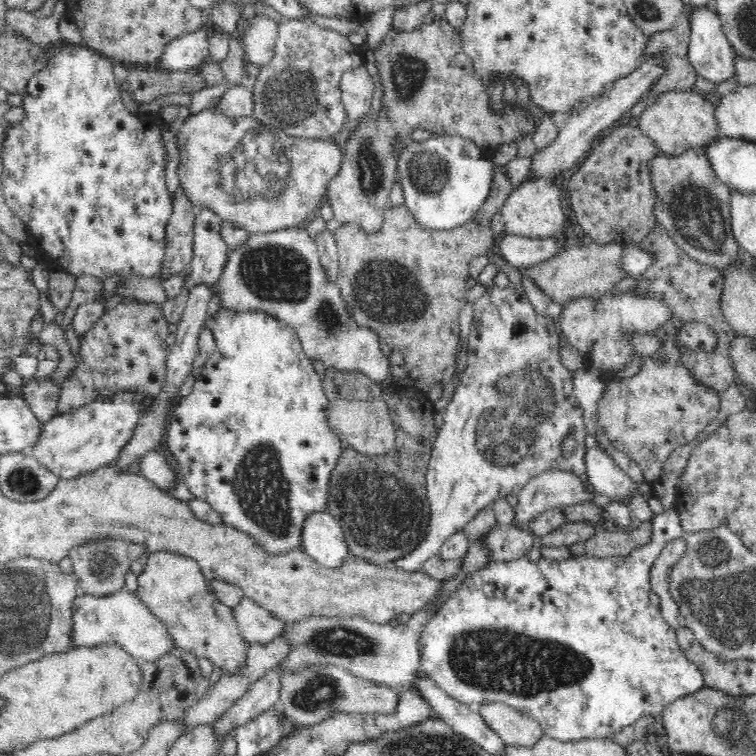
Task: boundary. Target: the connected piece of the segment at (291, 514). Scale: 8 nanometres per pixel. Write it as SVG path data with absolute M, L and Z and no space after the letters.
M215 299L206 326L212 331L215 350L205 366L196 372L192 393L179 397L173 407L172 419L169 420L166 428L167 447L179 462L179 469L183 470L184 480L194 493L195 498L209 502L212 508L221 514L221 518L227 526L247 531L247 534L251 534L252 538L259 539L259 542L262 542L263 546L266 546L267 550L270 550L274 555L281 554L281 551L299 548L300 528L304 522L304 516L312 510L327 510L328 478L330 478L332 468L344 448L343 440L329 428L327 422L328 397L325 395L323 377L316 372L312 360L304 352L300 339L291 325L284 322L283 319L276 318L275 315L268 314L266 310L260 310L259 307L227 306L226 302L221 302L221 300L217 302Z

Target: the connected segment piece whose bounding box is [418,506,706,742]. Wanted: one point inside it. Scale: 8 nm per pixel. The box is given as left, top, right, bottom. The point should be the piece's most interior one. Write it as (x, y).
(575, 643)

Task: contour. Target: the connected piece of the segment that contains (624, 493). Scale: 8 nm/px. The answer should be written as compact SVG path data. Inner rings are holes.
M600 446L587 448L585 461L584 477L598 494L626 502L638 490L639 482L634 482Z

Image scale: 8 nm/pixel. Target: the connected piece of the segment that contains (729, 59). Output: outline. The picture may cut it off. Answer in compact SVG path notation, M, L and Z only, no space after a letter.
M702 6L696 8L694 17L691 18L691 41L688 45L687 57L696 69L696 73L706 80L719 84L728 79L736 77L738 52L730 44L724 35L722 23L718 13L712 8Z

